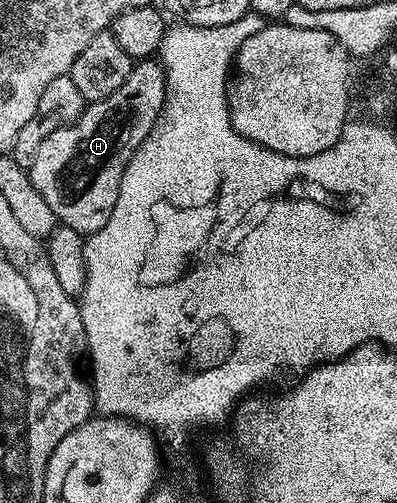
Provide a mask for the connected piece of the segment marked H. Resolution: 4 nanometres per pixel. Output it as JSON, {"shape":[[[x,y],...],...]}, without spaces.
{"shape":[[[154,58],[136,62],[132,66],[130,77],[125,81],[125,85],[121,85],[121,89],[117,89],[117,93],[113,93],[105,101],[87,103],[77,121],[73,121],[68,127],[57,129],[57,133],[49,133],[49,137],[41,141],[41,146],[31,162],[29,174],[37,193],[45,197],[49,209],[53,209],[56,220],[62,226],[78,231],[86,237],[101,229],[105,221],[109,221],[109,213],[113,213],[113,205],[117,205],[121,177],[133,153],[137,153],[145,137],[149,137],[163,112],[166,84],[162,62]]]}

